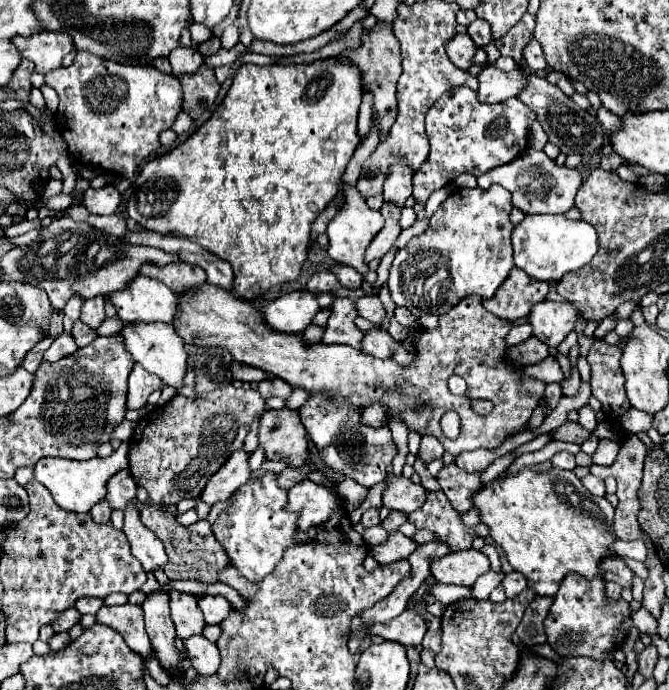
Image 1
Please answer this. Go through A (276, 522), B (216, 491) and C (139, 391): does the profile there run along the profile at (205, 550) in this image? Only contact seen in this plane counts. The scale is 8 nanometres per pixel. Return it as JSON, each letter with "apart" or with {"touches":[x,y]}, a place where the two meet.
{"A":{"touches":[222,546]},"B":"apart","C":"apart"}

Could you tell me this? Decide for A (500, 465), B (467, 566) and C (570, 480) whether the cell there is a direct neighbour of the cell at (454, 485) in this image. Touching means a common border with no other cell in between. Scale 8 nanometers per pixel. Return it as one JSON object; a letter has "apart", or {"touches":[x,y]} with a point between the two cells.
{"A":{"touches":[480,478]},"B":"apart","C":{"touches":[475,493]}}

